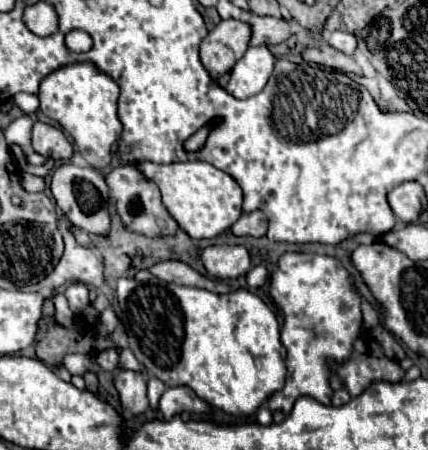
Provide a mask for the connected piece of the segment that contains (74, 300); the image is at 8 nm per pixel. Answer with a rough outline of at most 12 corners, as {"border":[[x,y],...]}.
{"border":[[73,283],[65,292],[71,310],[80,314],[90,304],[84,284]]}

